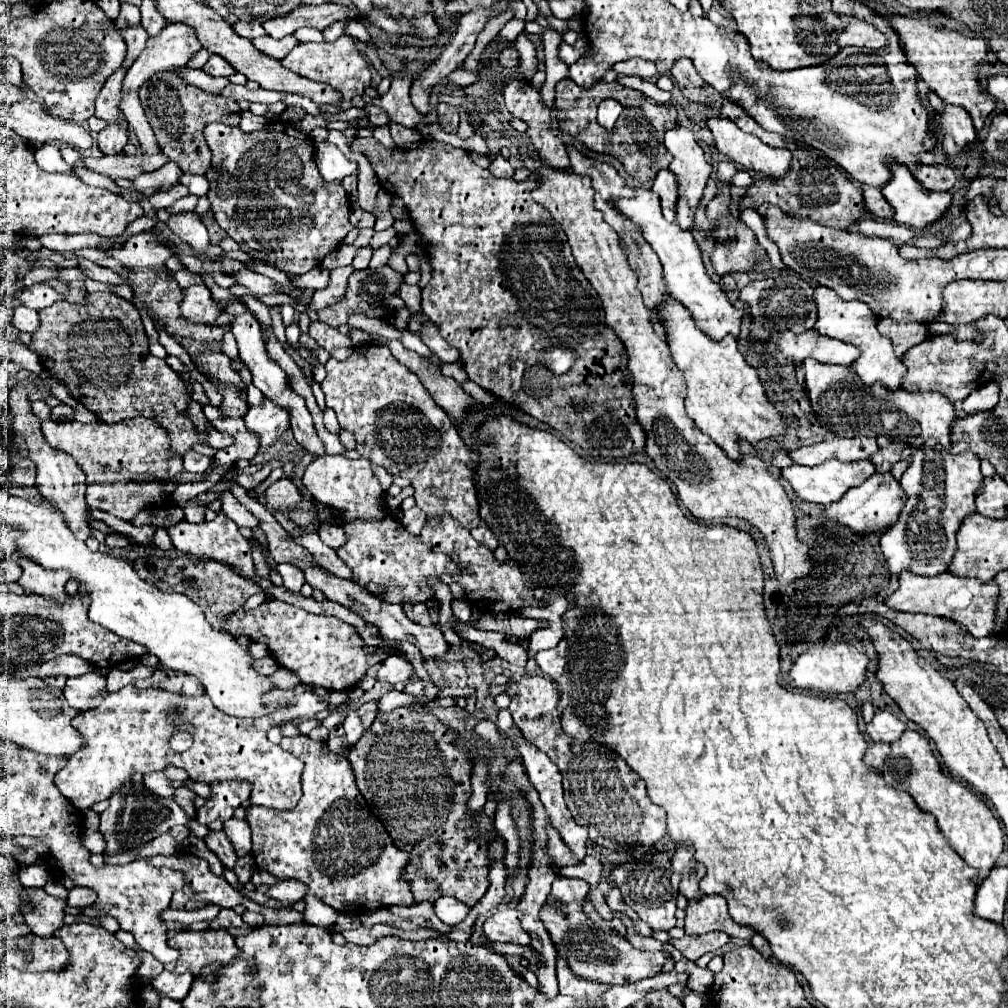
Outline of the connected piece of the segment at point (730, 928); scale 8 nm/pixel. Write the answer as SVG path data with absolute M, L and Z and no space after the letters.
M706 896L696 902L688 902L686 908L686 934L704 934L712 930L726 932L728 936L754 936L756 932L752 928L736 924L730 914L726 912L726 900L722 896Z

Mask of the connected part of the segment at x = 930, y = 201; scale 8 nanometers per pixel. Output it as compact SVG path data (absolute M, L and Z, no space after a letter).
M890 160L888 162L890 174L892 178L882 186L882 196L888 200L888 204L894 210L894 220L900 224L908 224L912 228L924 228L928 224L932 224L936 218L940 218L946 208L952 202L952 194L950 192L930 192L924 186L920 186L920 182L912 176L912 172L908 170L908 166Z

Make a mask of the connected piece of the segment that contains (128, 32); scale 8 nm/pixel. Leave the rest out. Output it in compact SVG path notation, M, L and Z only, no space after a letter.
M136 26L136 28L126 28L126 30L122 30L122 38L124 38L126 44L128 44L128 56L126 56L126 60L124 60L124 66L128 68L128 66L134 62L134 58L138 58L138 54L142 52L142 46L146 44L148 34L146 34L146 30L144 30L142 26Z

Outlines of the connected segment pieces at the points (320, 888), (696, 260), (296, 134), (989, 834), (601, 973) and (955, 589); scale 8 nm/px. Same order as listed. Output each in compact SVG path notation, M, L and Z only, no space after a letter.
M308 736L282 738L282 748L306 764L302 772L302 798L290 810L246 808L256 866L280 880L294 878L304 882L322 902L350 916L362 916L392 904L416 904L410 880L404 878L410 854L396 848L382 822L368 808L356 788L350 762L330 752L326 742L314 742Z
M636 188L634 192L636 192L634 198L616 198L612 202L612 206L620 214L630 218L642 230L646 242L658 254L658 258L664 266L664 282L666 282L670 296L674 296L678 302L682 302L694 314L694 320L702 326L702 330L706 330L706 334L710 334L710 338L718 340L718 338L724 338L724 334L728 334L728 332L732 332L738 338L740 318L744 312L734 308L728 302L728 298L724 296L724 292L720 290L720 286L714 284L708 278L708 274L704 272L706 268L702 264L700 250L698 250L690 230L682 230L676 222L664 220L662 212L660 212L658 194L654 194L648 188Z
M212 122L204 128L204 138L212 150L212 166L206 172L206 178L210 182L208 200L212 204L214 218L228 236L242 246L242 250L260 256L270 266L284 272L304 274L318 266L322 258L354 228L348 220L350 200L346 190L340 182L324 182L314 162L314 144L304 132L290 124L286 124L286 130L264 128L258 132L242 132L238 126Z
M906 730L902 738L894 742L888 760L882 766L882 776L890 786L908 792L920 810L934 814L938 828L942 836L948 840L950 848L954 848L958 856L964 862L968 862L968 866L978 870L978 876L974 880L976 884L982 884L982 880L990 874L1004 848L1004 836L1000 824L990 812L990 808L984 804L984 800L966 786L962 786L960 782L942 774L928 746L928 740L914 730Z
M556 878L548 902L556 902L560 910L540 912L540 920L544 922L554 946L558 948L558 952L568 956L568 966L572 968L572 972L578 978L600 984L632 984L658 974L662 968L662 952L642 952L618 934L586 934L586 928L582 932L580 926L586 926L586 914L580 910L580 906L586 900L588 888L590 884L586 880Z
M902 570L898 576L898 590L886 596L886 606L900 612L922 612L942 618L952 618L954 622L968 628L976 638L990 636L994 628L994 610L996 610L998 586L994 582L982 584L976 578L960 578L950 572L938 576L918 576L910 570Z

